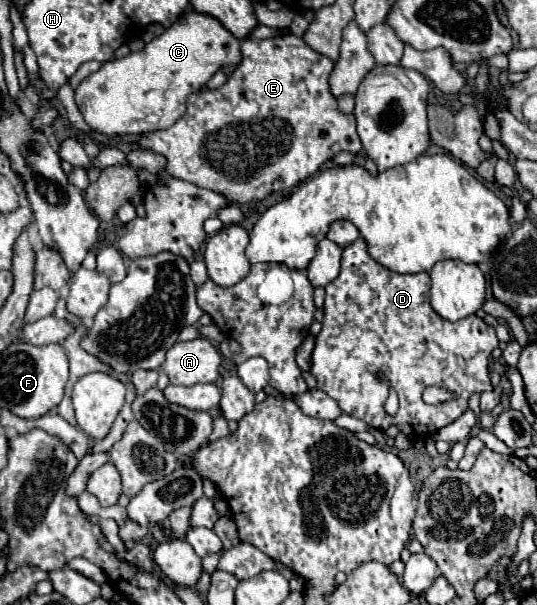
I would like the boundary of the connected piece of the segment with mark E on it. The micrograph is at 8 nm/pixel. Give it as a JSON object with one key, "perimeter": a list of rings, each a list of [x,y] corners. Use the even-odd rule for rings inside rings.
{"perimeter":[[[286,34],[286,36],[276,36],[276,38],[266,38],[266,40],[252,40],[252,38],[246,38],[246,40],[242,40],[242,46],[240,46],[240,52],[242,52],[242,60],[240,60],[240,64],[238,64],[238,66],[236,66],[236,70],[234,70],[234,74],[232,74],[232,76],[230,76],[230,78],[228,78],[228,80],[226,80],[226,84],[222,84],[222,86],[220,86],[220,88],[216,88],[216,90],[198,90],[198,92],[194,92],[194,94],[190,94],[190,96],[188,96],[188,100],[186,100],[186,114],[184,114],[184,116],[182,116],[182,118],[178,118],[178,122],[176,122],[176,124],[174,124],[174,126],[170,126],[170,128],[166,128],[166,130],[156,130],[156,132],[148,132],[148,134],[142,134],[142,136],[138,136],[138,142],[136,142],[136,144],[138,144],[138,146],[140,146],[140,148],[144,148],[144,150],[152,150],[152,152],[156,152],[156,154],[162,154],[162,156],[164,156],[164,158],[166,158],[166,170],[164,170],[164,174],[168,174],[168,176],[172,176],[172,178],[178,178],[178,180],[184,180],[184,182],[190,182],[190,184],[196,184],[196,186],[200,186],[200,188],[206,188],[206,190],[212,190],[212,192],[218,192],[218,194],[222,194],[222,196],[224,196],[224,198],[226,198],[226,200],[230,200],[230,202],[236,202],[236,204],[248,204],[248,202],[254,202],[254,200],[264,200],[264,198],[266,198],[266,196],[270,196],[270,194],[272,194],[272,192],[274,192],[274,190],[290,190],[290,188],[292,188],[292,186],[296,186],[296,184],[300,184],[300,182],[304,182],[304,180],[306,180],[306,178],[308,178],[308,176],[312,176],[312,174],[316,174],[316,172],[318,172],[318,170],[320,170],[320,166],[324,166],[324,162],[328,162],[328,160],[332,160],[332,158],[334,158],[334,156],[336,156],[336,154],[338,154],[338,152],[342,152],[342,150],[348,150],[348,152],[360,152],[360,150],[362,150],[362,142],[360,142],[360,136],[358,136],[358,132],[356,132],[356,118],[354,118],[354,114],[344,114],[344,112],[340,112],[340,110],[338,110],[338,98],[336,98],[336,96],[334,96],[334,94],[332,94],[332,92],[330,92],[330,82],[328,82],[328,78],[330,78],[330,74],[332,74],[332,70],[334,70],[334,62],[332,62],[332,60],[328,60],[328,58],[326,58],[326,56],[320,56],[320,54],[318,54],[318,52],[314,52],[314,50],[312,50],[312,48],[310,48],[310,46],[308,46],[308,44],[306,44],[306,42],[304,42],[304,40],[302,40],[302,38],[300,38],[300,36],[294,36],[294,34]],[[240,104],[242,104],[242,106],[246,106],[246,112],[242,112],[242,116],[238,116],[238,114],[240,114],[240,112],[236,112],[236,110],[240,110],[240,108],[238,108],[238,106],[240,106]]]}

